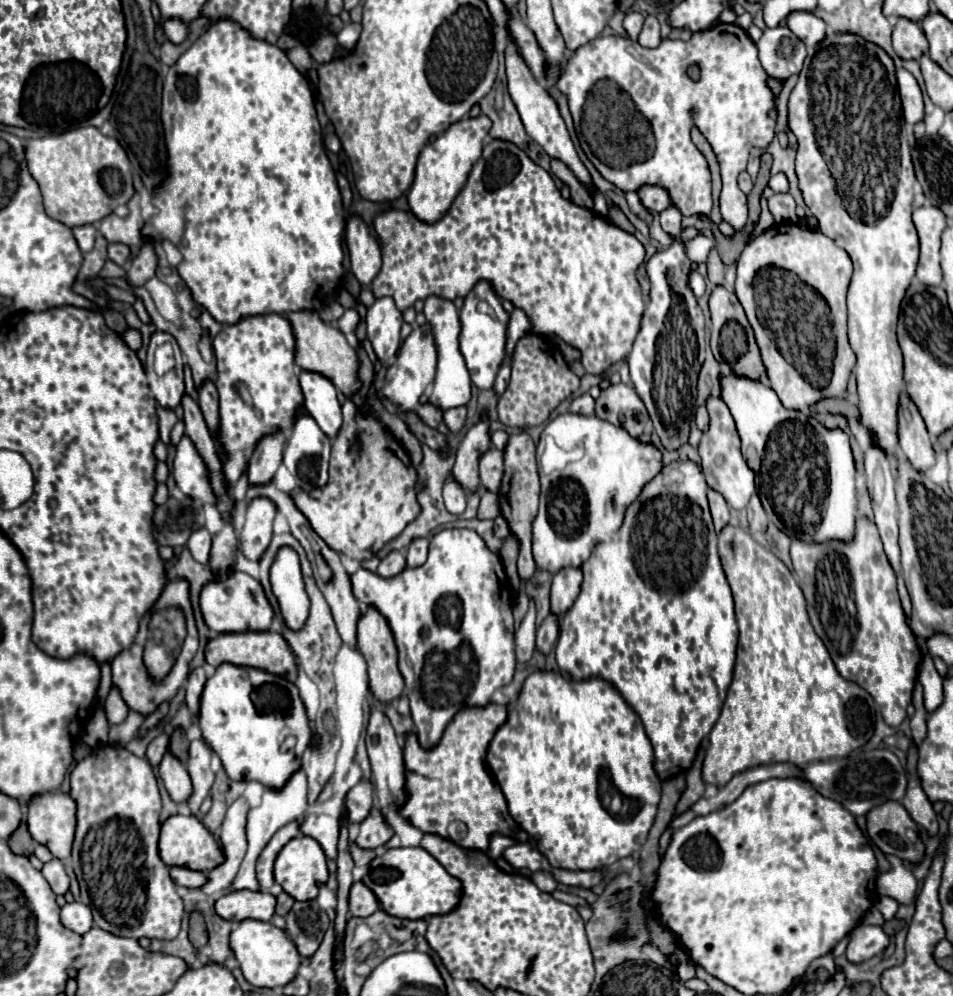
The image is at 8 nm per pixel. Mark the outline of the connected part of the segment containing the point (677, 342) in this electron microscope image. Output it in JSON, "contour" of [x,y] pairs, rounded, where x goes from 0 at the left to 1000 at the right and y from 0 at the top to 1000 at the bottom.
{"contour":[[[705,241],[705,245],[699,251],[690,251],[678,263],[682,299],[674,315],[672,333],[657,361],[661,367],[663,388],[676,404],[686,426],[686,434],[690,436],[695,450],[699,452],[711,452],[718,444],[722,444],[724,422],[728,416],[728,404],[732,396],[730,382],[739,365],[739,315],[728,293],[722,287],[724,267],[726,263],[722,261],[718,245],[714,241]]]}

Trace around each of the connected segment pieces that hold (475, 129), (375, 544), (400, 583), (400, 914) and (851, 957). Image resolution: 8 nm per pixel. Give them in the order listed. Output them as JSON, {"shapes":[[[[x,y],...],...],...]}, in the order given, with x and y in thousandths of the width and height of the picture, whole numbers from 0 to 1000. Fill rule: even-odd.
{"shapes":[[[[508,114],[499,118],[487,118],[474,124],[466,135],[462,135],[460,139],[455,139],[451,145],[443,149],[435,169],[434,183],[428,193],[430,211],[439,221],[447,225],[455,225],[470,213],[476,199],[487,189],[497,163],[506,155],[508,139],[512,137],[514,127],[516,122]]],[[[363,402],[359,408],[361,426],[348,444],[348,460],[346,460],[346,482],[342,490],[327,492],[327,496],[321,494],[306,494],[306,502],[311,510],[321,518],[327,532],[353,554],[371,560],[376,564],[390,560],[405,544],[416,540],[428,524],[432,524],[441,508],[437,504],[437,472],[430,464],[428,454],[405,434],[401,424],[392,420],[378,420],[376,412],[369,402]]],[[[464,532],[451,542],[449,562],[439,570],[426,570],[411,580],[395,578],[378,570],[369,576],[369,592],[371,598],[392,608],[407,624],[420,661],[418,669],[426,685],[424,697],[430,703],[430,717],[434,725],[434,735],[443,751],[455,751],[470,725],[483,715],[485,711],[495,709],[510,709],[516,701],[516,695],[535,687],[539,673],[541,673],[541,659],[539,659],[539,618],[537,618],[537,590],[531,580],[527,562],[523,556],[516,556],[506,540],[497,532]],[[453,655],[476,657],[472,671],[466,673],[466,685],[460,685],[462,677],[445,677],[447,659]]],[[[413,851],[405,853],[401,861],[392,861],[388,867],[388,878],[380,882],[386,892],[397,900],[403,916],[416,922],[441,924],[447,920],[472,918],[481,906],[485,888],[472,880],[466,869],[445,851]]],[[[902,928],[892,936],[888,962],[894,968],[902,968],[902,966],[909,966],[909,964],[925,958],[925,954],[930,954],[932,948],[934,948],[934,942],[923,930]]]]}

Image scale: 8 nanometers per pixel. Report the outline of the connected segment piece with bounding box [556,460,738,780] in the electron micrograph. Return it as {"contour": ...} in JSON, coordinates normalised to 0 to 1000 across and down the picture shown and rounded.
{"contour":[[[707,462],[699,470],[695,470],[672,494],[669,502],[659,508],[655,524],[651,532],[646,532],[638,542],[630,542],[623,548],[621,558],[609,568],[611,572],[611,592],[600,610],[592,616],[588,624],[588,639],[583,647],[583,665],[590,675],[596,675],[600,683],[619,683],[619,681],[632,681],[638,683],[651,699],[657,703],[657,707],[672,719],[674,729],[684,745],[686,753],[686,773],[693,783],[701,783],[703,779],[724,771],[728,757],[732,753],[732,747],[737,745],[739,739],[747,733],[747,727],[756,719],[756,711],[760,707],[764,687],[768,685],[768,673],[770,673],[770,663],[772,663],[772,645],[774,645],[774,627],[770,620],[770,606],[768,606],[768,594],[764,588],[764,582],[760,578],[756,560],[753,560],[753,550],[751,534],[747,528],[745,512],[743,512],[743,502],[741,502],[741,482],[735,472],[735,468],[726,462]]]}

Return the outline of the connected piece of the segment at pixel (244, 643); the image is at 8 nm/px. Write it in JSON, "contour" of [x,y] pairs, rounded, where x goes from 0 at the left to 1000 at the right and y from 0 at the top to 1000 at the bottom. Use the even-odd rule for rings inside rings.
{"contour":[[[246,635],[246,637],[229,637],[222,641],[216,649],[216,665],[220,669],[231,669],[235,665],[248,667],[248,669],[264,669],[279,673],[283,677],[298,679],[300,683],[308,685],[313,681],[313,667],[308,663],[308,657],[302,649],[302,645],[292,635]]]}

